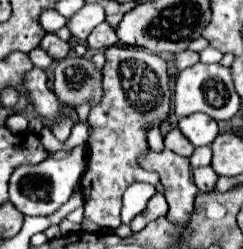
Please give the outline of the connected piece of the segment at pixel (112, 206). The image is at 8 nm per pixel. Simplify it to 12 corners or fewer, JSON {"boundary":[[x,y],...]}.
{"boundary":[[109,46],[89,114],[85,220],[121,224],[147,132],[169,116],[167,62]]}

